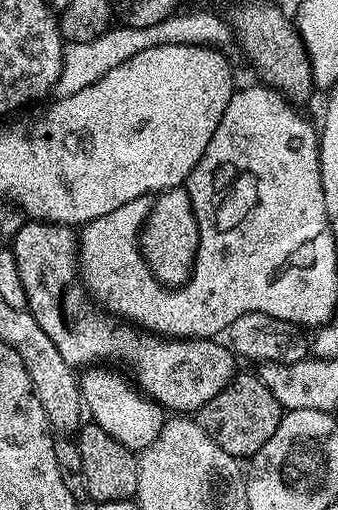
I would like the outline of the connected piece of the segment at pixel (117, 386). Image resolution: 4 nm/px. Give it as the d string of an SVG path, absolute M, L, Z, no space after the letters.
M91 366L82 373L83 403L90 419L99 424L101 430L138 454L157 438L157 434L161 434L165 419L164 409L154 400L145 398L144 393L133 387L128 377L127 381L125 377L118 376L109 369L107 366Z

